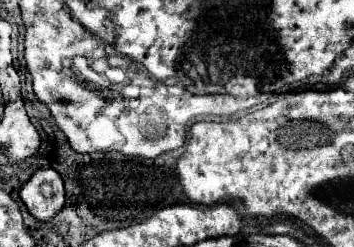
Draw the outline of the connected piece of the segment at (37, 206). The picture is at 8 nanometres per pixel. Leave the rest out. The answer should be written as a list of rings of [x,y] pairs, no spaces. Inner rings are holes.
[[[38,169],[26,185],[20,189],[20,199],[24,201],[30,215],[34,215],[40,221],[48,221],[54,213],[58,213],[64,207],[64,185],[60,175],[54,169]],[[42,183],[52,183],[52,195],[44,197],[40,187]]]

